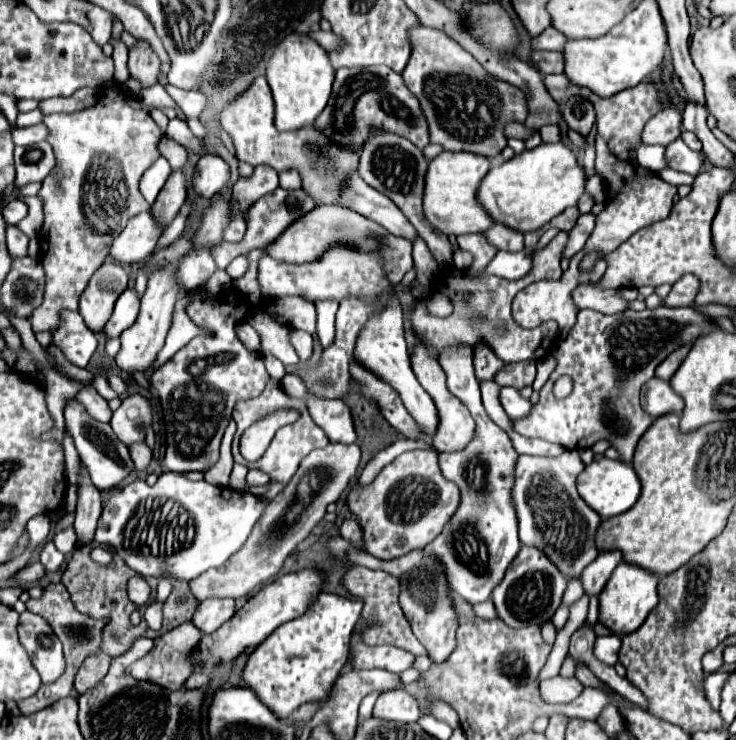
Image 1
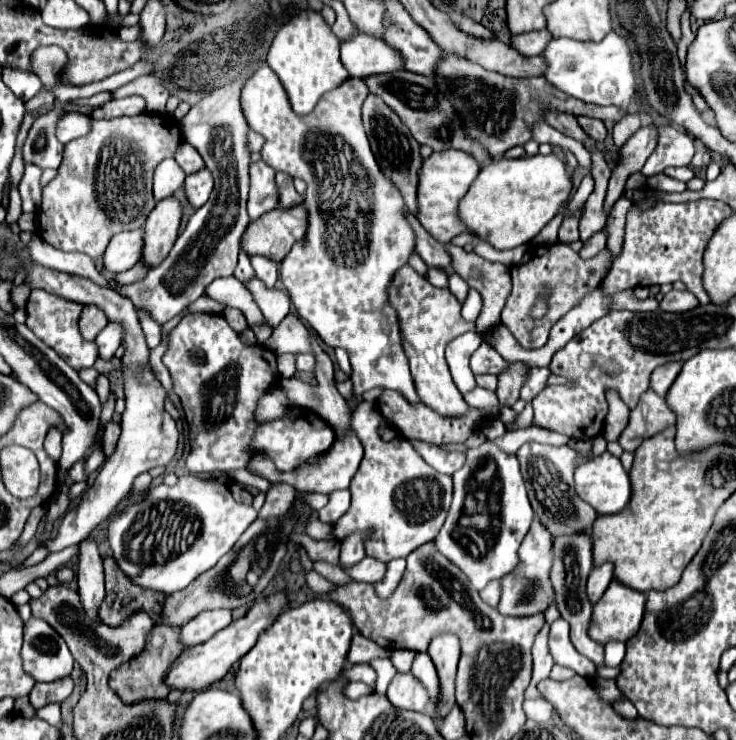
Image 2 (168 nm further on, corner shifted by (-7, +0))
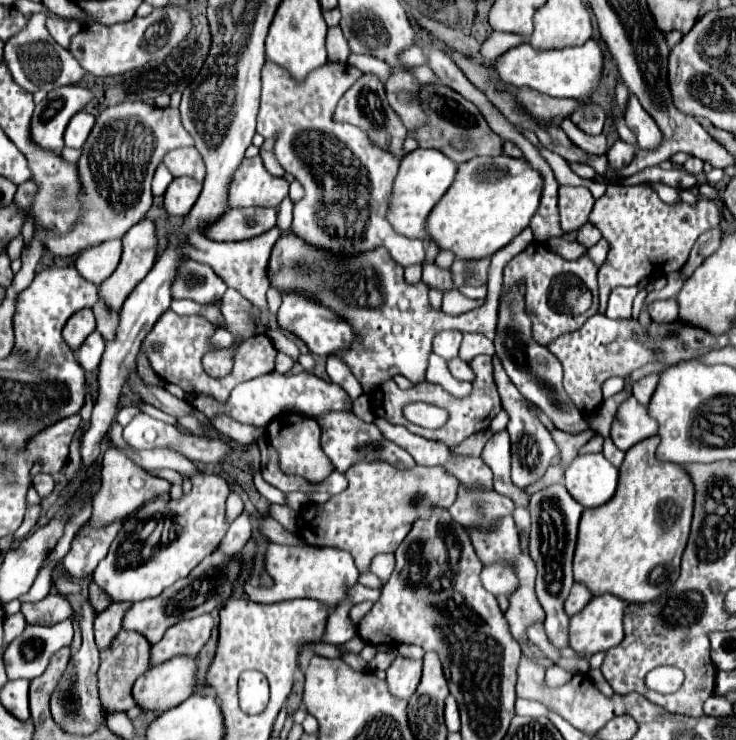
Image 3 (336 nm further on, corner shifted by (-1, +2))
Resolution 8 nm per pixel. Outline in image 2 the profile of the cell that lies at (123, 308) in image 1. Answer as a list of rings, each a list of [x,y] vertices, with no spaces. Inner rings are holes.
[[[108,323],[98,337],[94,339],[94,343],[98,345],[98,357],[108,361],[114,357],[116,349],[122,345],[122,327],[118,323]]]

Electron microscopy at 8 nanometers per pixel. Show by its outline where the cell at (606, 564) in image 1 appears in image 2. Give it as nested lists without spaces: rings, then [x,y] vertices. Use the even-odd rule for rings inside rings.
[[[604,563],[600,567],[594,567],[590,577],[588,577],[588,587],[586,587],[586,593],[588,593],[588,601],[592,601],[592,605],[604,595],[604,591],[608,589],[610,581],[612,581],[612,565],[610,563]]]

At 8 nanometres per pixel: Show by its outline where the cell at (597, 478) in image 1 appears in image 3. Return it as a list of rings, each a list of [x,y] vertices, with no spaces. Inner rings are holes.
[[[602,453],[580,455],[566,469],[564,485],[584,507],[600,507],[616,493],[618,469]]]

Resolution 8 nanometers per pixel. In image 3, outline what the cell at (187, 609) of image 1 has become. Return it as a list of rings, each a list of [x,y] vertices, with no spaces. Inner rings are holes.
[[[90,581],[88,591],[90,591],[90,603],[94,605],[96,613],[102,613],[102,611],[106,611],[106,609],[112,605],[110,597],[106,595],[106,591],[102,591],[102,589],[100,589],[100,587],[98,587],[94,581]]]

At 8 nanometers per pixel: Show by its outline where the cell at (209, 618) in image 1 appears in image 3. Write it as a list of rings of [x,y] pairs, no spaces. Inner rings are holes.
[[[212,615],[194,617],[190,621],[176,623],[166,631],[162,641],[152,645],[152,665],[164,663],[176,655],[198,653],[210,639],[214,627]]]

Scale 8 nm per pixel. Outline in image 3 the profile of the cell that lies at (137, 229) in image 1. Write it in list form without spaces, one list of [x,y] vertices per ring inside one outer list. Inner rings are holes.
[[[110,239],[106,243],[100,243],[98,247],[82,251],[76,259],[76,269],[84,279],[100,285],[114,273],[114,269],[120,263],[120,257],[122,257],[122,239]]]

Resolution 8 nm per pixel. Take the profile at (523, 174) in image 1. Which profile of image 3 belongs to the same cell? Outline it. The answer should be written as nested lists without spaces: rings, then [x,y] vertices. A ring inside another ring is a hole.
[[[508,155],[478,157],[462,163],[458,175],[430,213],[428,231],[440,249],[452,249],[456,259],[484,259],[520,235],[540,207],[542,175],[524,159]]]

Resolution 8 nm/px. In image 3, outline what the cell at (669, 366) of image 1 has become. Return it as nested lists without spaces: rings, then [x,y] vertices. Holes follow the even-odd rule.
[[[650,373],[650,375],[646,375],[646,377],[642,377],[640,381],[634,383],[634,397],[636,397],[642,405],[648,405],[648,403],[650,403],[650,399],[652,399],[652,395],[654,395],[654,389],[656,389],[656,385],[658,385],[658,379],[660,379],[658,373]]]

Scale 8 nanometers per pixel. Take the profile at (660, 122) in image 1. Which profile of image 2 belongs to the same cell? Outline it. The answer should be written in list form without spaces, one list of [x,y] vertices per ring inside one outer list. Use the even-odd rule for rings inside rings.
[[[654,125],[648,127],[640,127],[622,147],[620,147],[620,163],[614,167],[612,177],[610,177],[610,185],[608,185],[608,193],[606,193],[606,213],[610,213],[610,205],[614,201],[618,201],[620,193],[624,191],[626,179],[640,171],[646,163],[646,159],[650,157],[650,153],[654,151],[658,143],[658,133]]]

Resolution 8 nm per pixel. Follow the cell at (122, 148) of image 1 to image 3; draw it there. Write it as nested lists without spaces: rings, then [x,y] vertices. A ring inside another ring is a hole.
[[[124,101],[104,109],[96,117],[94,129],[76,163],[82,187],[78,195],[82,215],[66,235],[46,239],[46,249],[60,257],[72,257],[104,243],[106,239],[124,237],[124,233],[142,221],[146,211],[152,207],[150,181],[158,163],[168,151],[192,143],[190,133],[180,123],[178,109],[150,107],[140,101]]]

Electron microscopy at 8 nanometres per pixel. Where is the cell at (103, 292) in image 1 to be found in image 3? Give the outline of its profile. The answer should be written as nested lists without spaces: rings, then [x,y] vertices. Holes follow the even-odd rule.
[[[82,309],[76,311],[74,317],[68,319],[62,337],[66,339],[66,343],[72,347],[72,351],[78,351],[78,347],[82,347],[86,335],[90,335],[96,329],[96,319],[92,309]]]

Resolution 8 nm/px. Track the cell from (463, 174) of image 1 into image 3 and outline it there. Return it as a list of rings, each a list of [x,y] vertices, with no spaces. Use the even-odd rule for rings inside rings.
[[[418,147],[416,151],[408,153],[406,159],[402,159],[400,171],[394,179],[394,195],[390,199],[390,223],[392,223],[392,227],[406,237],[430,239],[430,235],[426,231],[426,219],[428,219],[430,211],[434,209],[434,205],[442,199],[442,195],[454,183],[456,173],[458,173],[456,163],[452,163],[452,159],[448,159],[438,149]]]

